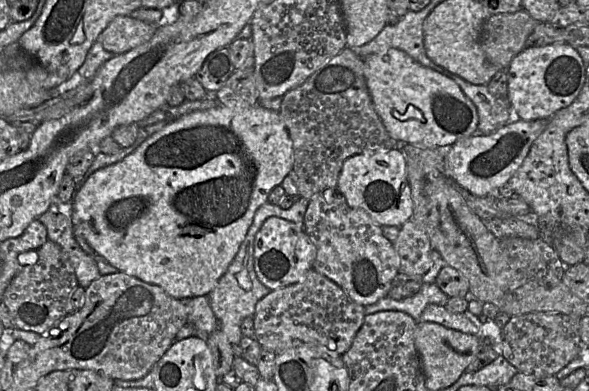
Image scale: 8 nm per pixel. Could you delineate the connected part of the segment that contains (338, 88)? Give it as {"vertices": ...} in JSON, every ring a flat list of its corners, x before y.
{"vertices":[[345,48,313,72,301,85,288,91,283,96,279,114,293,142,292,170,298,196,307,200,325,189,337,186,342,166,349,157,366,151,399,149,400,143,403,143,392,138,387,132,372,103,363,58,357,56,350,48]]}

